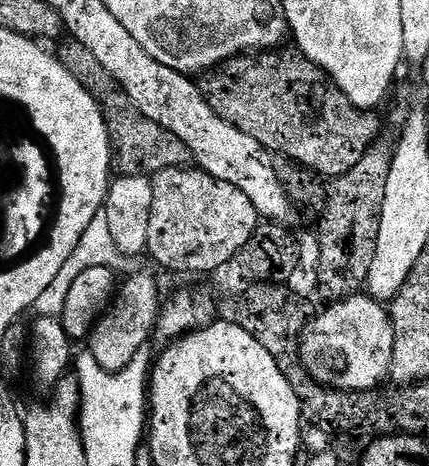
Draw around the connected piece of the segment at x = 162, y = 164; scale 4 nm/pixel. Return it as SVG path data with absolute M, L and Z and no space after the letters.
M67 39L60 49L57 49L57 56L60 63L89 91L89 95L97 102L103 111L103 118L107 124L107 130L111 136L111 148L113 150L113 165L122 176L125 177L146 177L165 171L166 169L182 169L188 164L189 154L185 143L173 135L173 131L165 131L161 123L153 123L129 99L129 95L101 67L100 61L85 47L85 43L77 43L74 39Z

